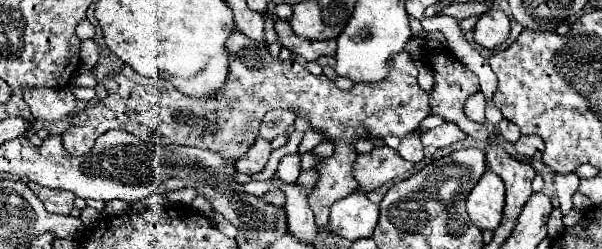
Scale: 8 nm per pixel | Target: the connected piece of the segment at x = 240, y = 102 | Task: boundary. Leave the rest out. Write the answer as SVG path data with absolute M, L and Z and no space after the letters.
M236 30L228 36L226 48L230 56L228 80L224 88L208 100L184 96L180 90L172 88L170 80L140 76L128 64L120 72L110 74L104 80L108 96L98 104L80 108L72 116L70 128L62 134L66 152L70 156L86 154L100 134L108 130L124 130L146 142L163 146L196 146L217 151L226 159L236 161L248 152L256 140L264 114L274 108L288 108L298 116L308 118L314 130L336 142L336 152L328 158L322 158L318 168L318 184L308 198L308 204L316 216L316 224L326 230L330 220L330 206L358 188L350 174L352 162L356 160L356 148L350 144L350 140L384 138L388 134L404 138L406 134L418 130L420 122L430 114L428 94L424 94L418 84L418 68L414 66L414 58L406 52L396 54L392 70L382 82L354 84L352 90L344 92L338 90L336 84L326 76L312 76L294 58L272 58L266 42L254 42Z

